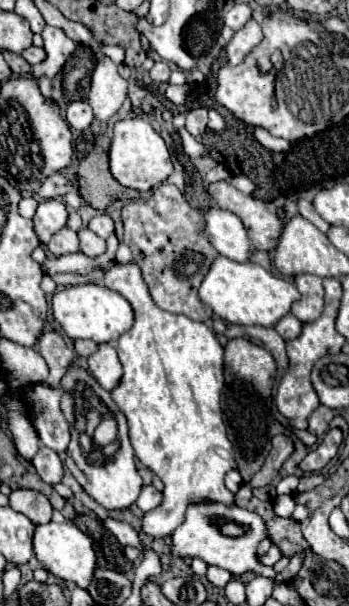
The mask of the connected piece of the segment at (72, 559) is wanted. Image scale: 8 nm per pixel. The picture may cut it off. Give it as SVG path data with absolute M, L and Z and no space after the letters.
M48 522L44 526L36 526L34 532L34 554L40 564L64 582L72 582L84 590L92 584L92 574L96 570L96 552L92 548L92 540L74 524L74 522Z

